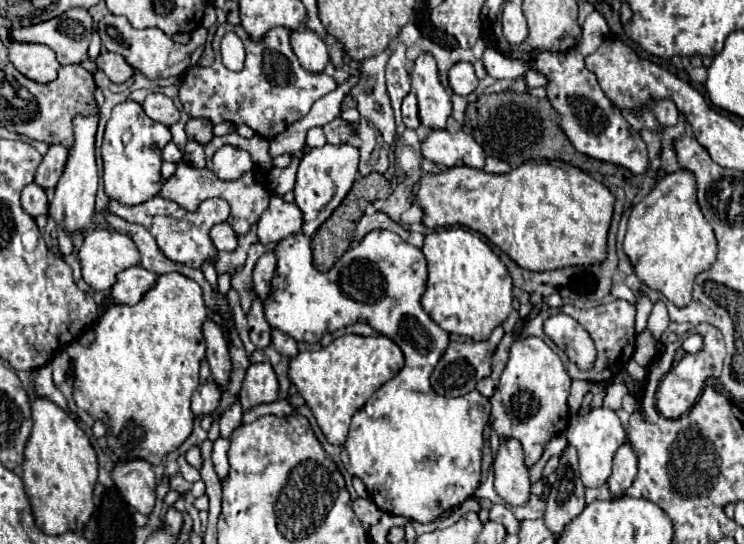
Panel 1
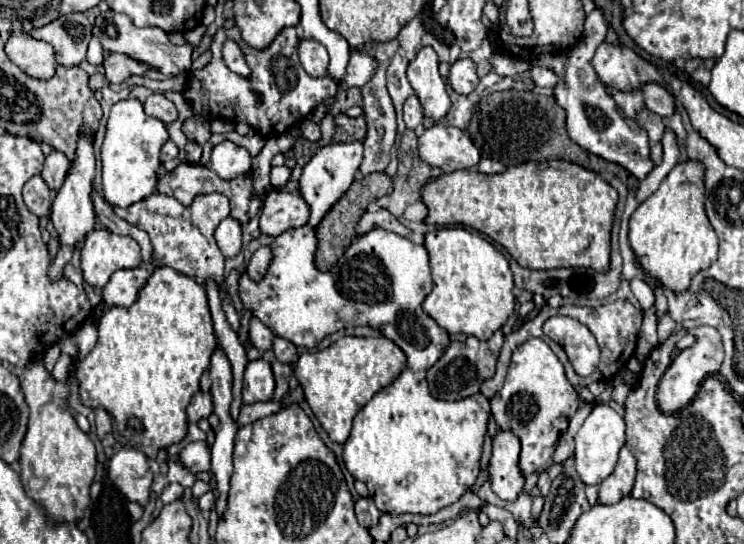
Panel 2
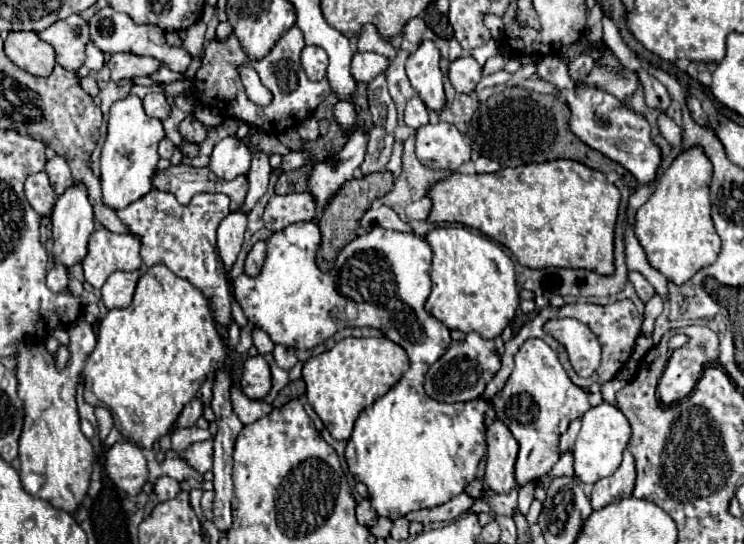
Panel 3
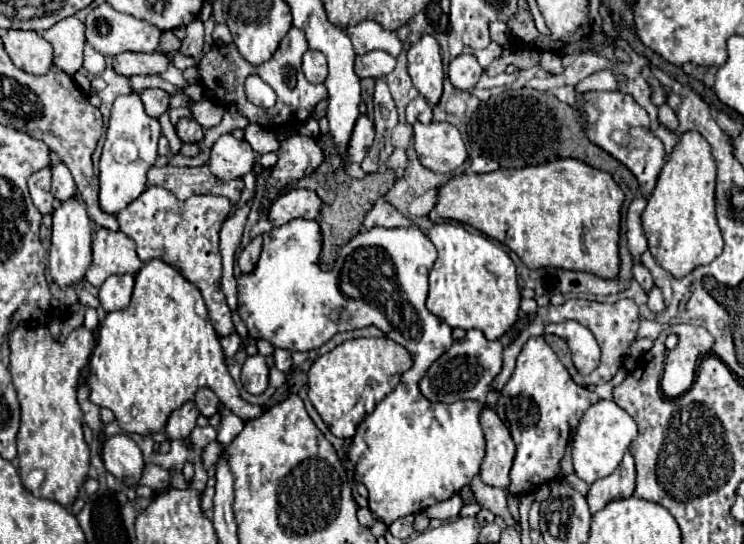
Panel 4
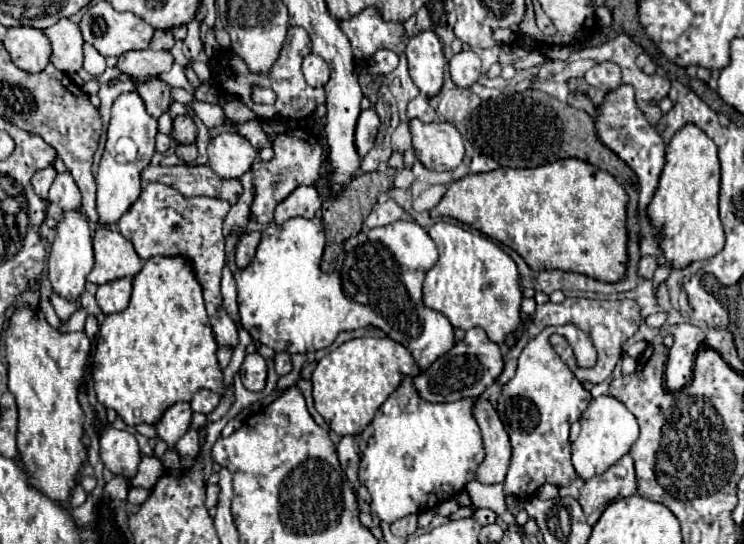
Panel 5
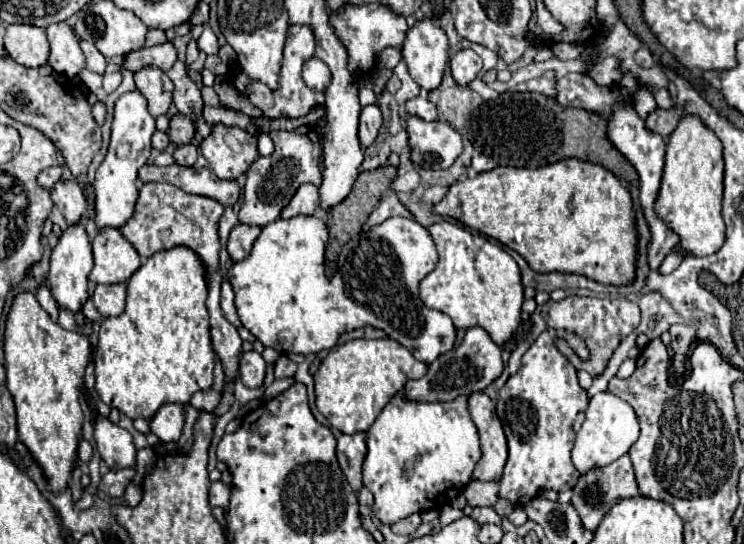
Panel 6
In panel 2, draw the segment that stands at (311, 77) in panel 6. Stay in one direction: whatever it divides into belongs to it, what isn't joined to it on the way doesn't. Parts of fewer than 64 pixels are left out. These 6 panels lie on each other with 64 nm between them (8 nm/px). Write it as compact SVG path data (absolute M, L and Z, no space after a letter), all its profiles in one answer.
M300 40L298 56L300 56L300 62L302 62L304 70L312 78L326 76L328 52L326 52L326 48L322 44L316 44L316 40Z

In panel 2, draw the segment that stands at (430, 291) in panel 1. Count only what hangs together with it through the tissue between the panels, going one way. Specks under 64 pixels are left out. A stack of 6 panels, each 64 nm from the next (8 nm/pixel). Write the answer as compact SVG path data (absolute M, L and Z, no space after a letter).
M438 228L426 234L434 288L422 308L450 334L474 334L488 340L514 312L514 280L506 256L486 238L466 228Z

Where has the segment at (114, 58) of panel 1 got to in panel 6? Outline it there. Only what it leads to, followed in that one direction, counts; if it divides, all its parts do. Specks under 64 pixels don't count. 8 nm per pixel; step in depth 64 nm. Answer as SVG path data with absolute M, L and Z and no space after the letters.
M164 42L164 44L156 44L152 48L140 48L136 52L130 52L128 56L124 56L124 66L132 72L136 72L136 68L142 68L144 64L152 64L162 68L164 72L172 68L172 64L176 62L176 46L172 42Z

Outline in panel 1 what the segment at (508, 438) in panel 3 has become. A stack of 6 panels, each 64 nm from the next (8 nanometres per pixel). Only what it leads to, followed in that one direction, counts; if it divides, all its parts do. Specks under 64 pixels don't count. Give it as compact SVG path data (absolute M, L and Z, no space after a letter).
M502 438L494 458L494 490L514 506L526 504L530 496L530 478L524 464L524 452L516 438Z

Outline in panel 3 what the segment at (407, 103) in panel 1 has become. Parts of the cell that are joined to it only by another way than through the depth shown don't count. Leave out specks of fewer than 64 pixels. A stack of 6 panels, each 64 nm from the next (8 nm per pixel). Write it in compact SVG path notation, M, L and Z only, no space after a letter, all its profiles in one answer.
M414 96L408 104L406 104L406 110L404 110L404 122L410 126L410 128L420 128L424 124L428 124L428 108L426 104L422 102L420 96Z

